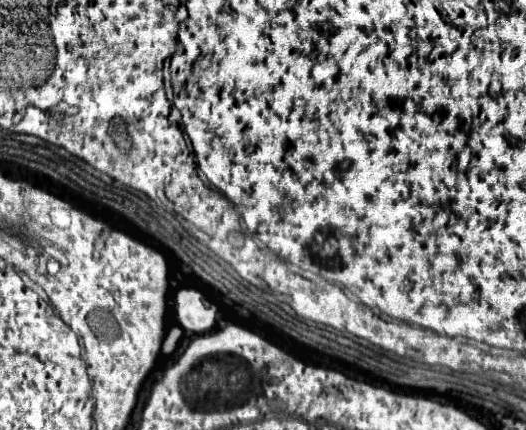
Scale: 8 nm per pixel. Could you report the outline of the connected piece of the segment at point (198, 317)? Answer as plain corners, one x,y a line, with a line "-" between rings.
179,289
175,293
175,317
183,329
201,335
215,327
217,305
207,303
207,297
199,289

